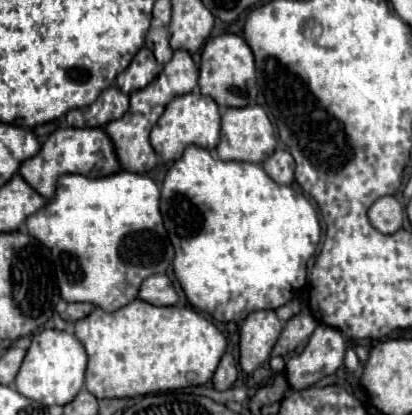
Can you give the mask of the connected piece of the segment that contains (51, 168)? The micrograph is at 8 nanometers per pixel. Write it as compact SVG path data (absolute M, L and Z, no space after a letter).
M64 128L52 132L50 138L42 144L42 150L32 160L24 160L20 166L20 176L24 176L24 180L28 180L28 184L36 188L36 192L40 192L46 200L52 200L56 194L56 182L62 174L102 178L122 170L124 168L116 156L114 144L104 128Z

